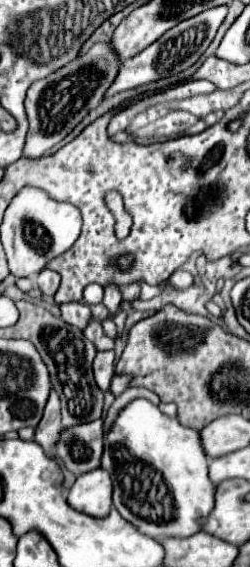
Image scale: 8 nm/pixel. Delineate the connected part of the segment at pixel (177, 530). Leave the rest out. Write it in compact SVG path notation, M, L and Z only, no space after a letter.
M137 399L129 403L113 423L109 435L105 437L105 451L101 457L101 467L109 471L113 481L113 507L121 513L125 521L139 527L141 533L165 539L165 537L189 537L201 531L201 519L209 517L215 503L215 487L209 479L209 459L201 447L201 433L183 427L177 419L165 417L159 407L147 399Z

